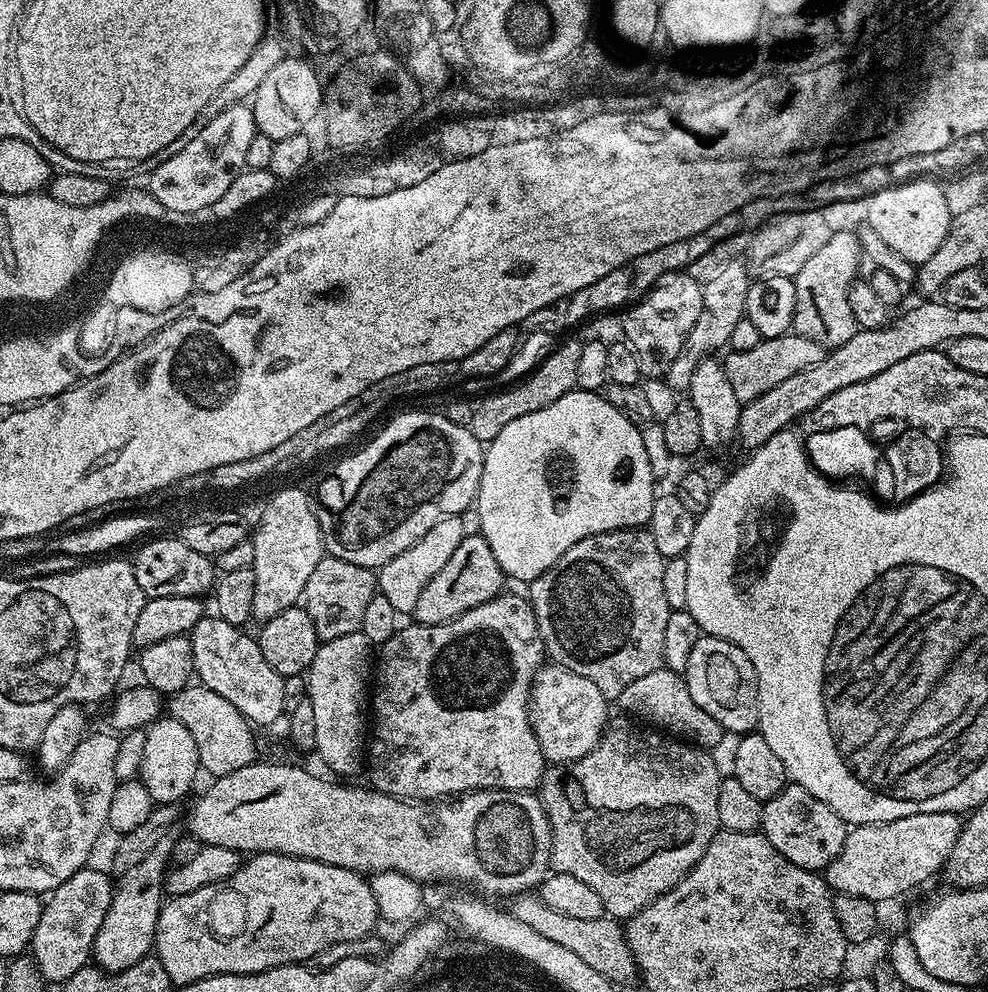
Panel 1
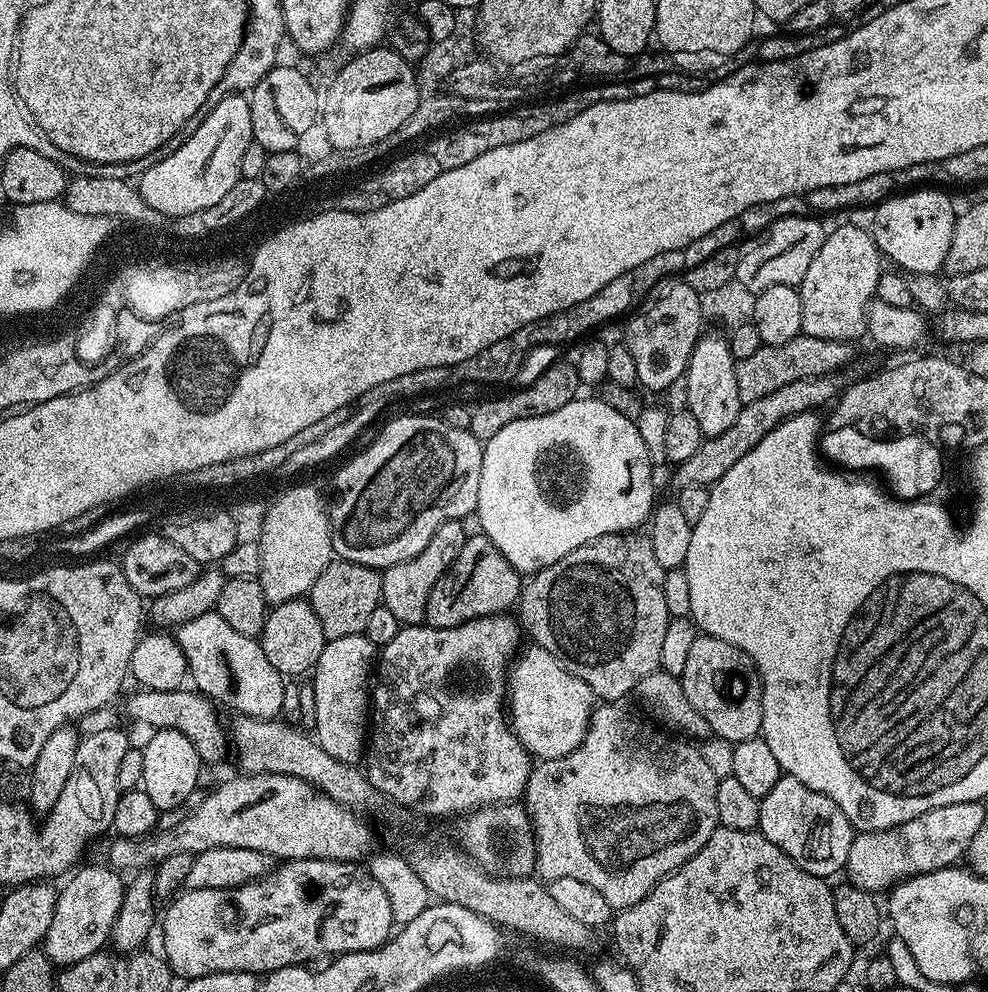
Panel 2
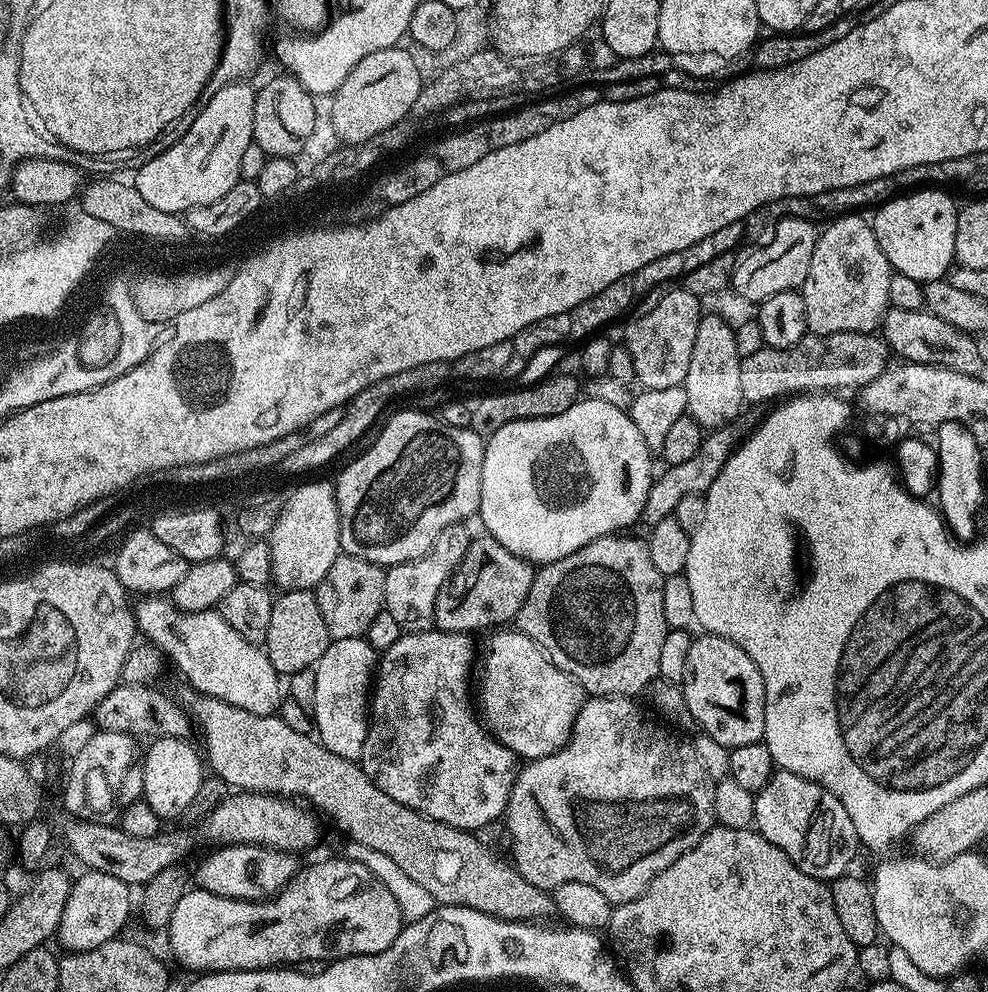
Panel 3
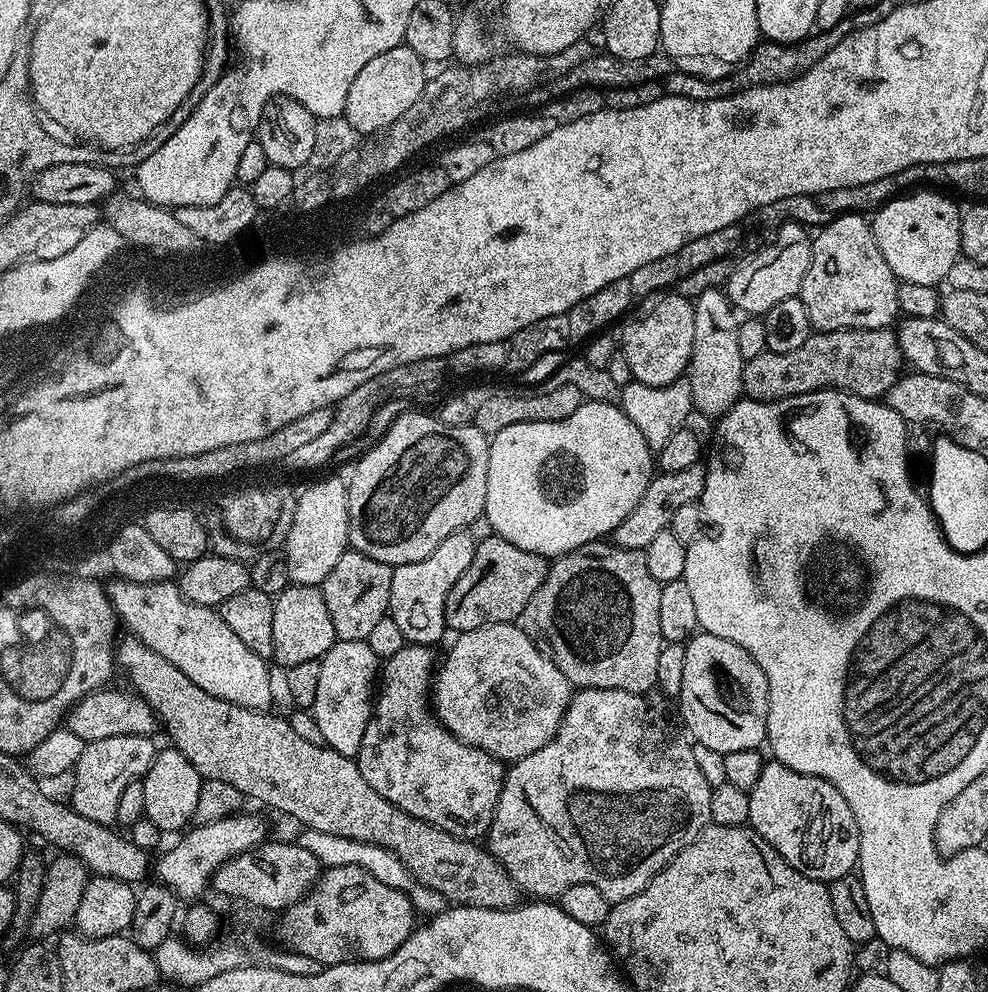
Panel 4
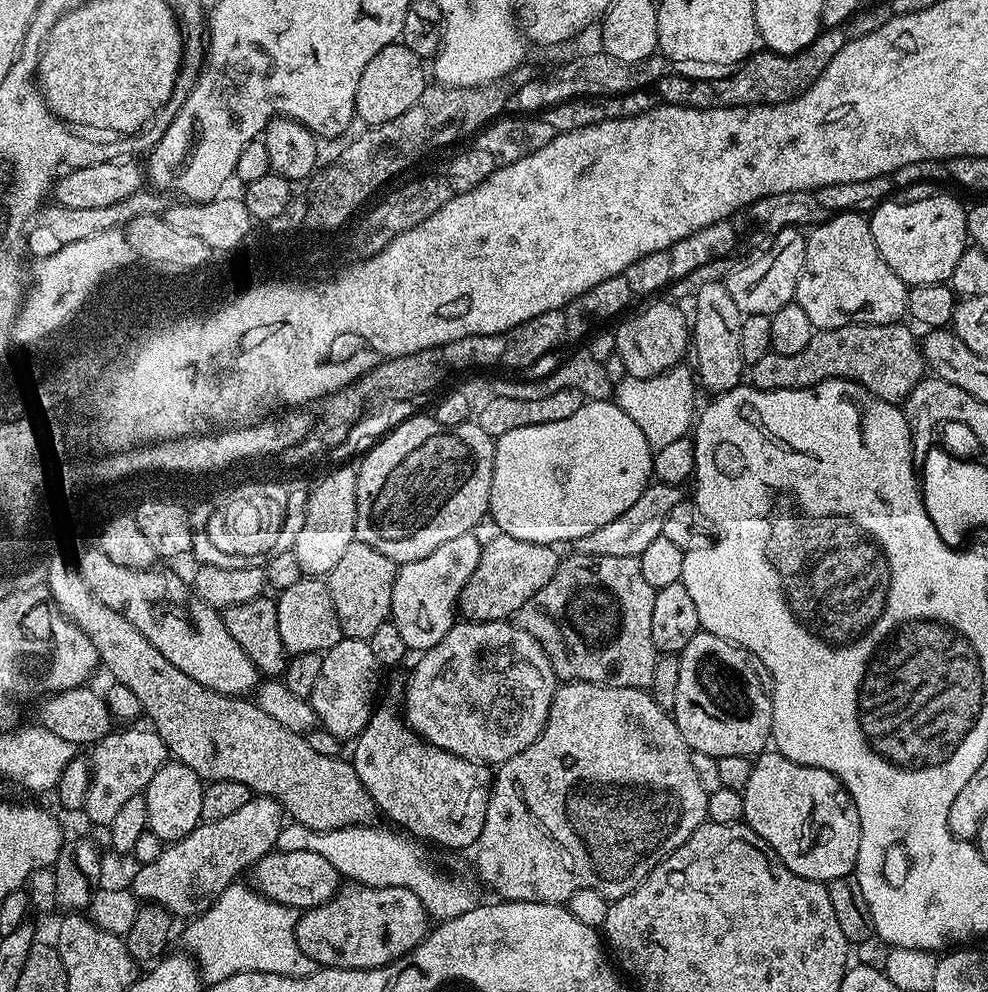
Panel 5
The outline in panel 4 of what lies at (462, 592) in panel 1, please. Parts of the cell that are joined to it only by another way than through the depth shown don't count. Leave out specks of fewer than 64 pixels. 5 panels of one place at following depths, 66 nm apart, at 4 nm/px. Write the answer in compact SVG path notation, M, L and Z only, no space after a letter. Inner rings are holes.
M498 535L486 538L485 541L476 542L476 553L474 562L466 566L466 574L454 582L450 594L446 598L446 610L444 611L444 622L453 633L459 634L478 630L482 626L491 624L511 624L519 621L522 610L526 610L526 602L534 598L534 590L542 586L542 582L548 573L549 561L543 556L534 554L530 550L522 550L522 546L514 546L506 542Z

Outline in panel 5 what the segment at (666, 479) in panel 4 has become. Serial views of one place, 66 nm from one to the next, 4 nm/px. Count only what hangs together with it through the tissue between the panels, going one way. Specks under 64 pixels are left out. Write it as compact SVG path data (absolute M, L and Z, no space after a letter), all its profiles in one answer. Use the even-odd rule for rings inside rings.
M659 482L649 483L647 490L626 510L626 514L618 514L614 522L606 522L606 526L598 526L598 530L586 534L586 538L578 538L574 542L574 548L582 556L605 556L606 558L630 558L642 554L654 538L664 535L666 517L670 515L670 509L678 506L682 499L682 492L677 485L662 484Z

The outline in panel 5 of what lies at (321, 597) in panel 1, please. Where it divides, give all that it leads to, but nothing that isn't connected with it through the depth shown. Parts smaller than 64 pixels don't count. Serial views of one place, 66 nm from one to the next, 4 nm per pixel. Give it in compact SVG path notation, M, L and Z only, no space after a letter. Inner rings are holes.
M355 539L342 553L338 566L334 566L334 570L328 573L326 583L330 598L334 598L334 610L347 639L367 641L370 634L378 630L378 626L389 623L397 567L394 561L386 558L386 554L380 554L374 550L374 546L366 546Z

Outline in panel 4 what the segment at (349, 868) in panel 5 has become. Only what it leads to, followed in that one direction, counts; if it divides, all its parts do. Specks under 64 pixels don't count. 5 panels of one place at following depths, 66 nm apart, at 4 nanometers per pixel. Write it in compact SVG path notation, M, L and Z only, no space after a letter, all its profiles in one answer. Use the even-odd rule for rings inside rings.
M307 830L301 831L301 833L301 836L298 836L298 843L306 846L306 850L314 853L319 858L321 865L338 868L342 866L365 868L370 874L374 874L374 878L378 878L378 882L386 882L386 886L394 886L400 892L405 892L410 898L412 907L416 909L421 917L431 918L444 911L446 907L444 896L434 890L430 890L426 886L422 886L416 881L406 871L403 862L390 850L386 850L377 844L356 842L350 838L338 838L334 834L322 834L321 832L310 832Z

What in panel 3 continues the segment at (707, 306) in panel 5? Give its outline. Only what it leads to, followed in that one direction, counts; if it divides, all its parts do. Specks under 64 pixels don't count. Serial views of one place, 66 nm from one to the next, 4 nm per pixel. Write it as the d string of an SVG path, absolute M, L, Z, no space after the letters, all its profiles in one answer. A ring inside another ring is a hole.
M701 315L698 335L694 338L694 354L690 354L690 370L686 370L683 388L688 403L687 415L692 416L701 428L711 430L723 428L745 407L742 398L741 357L738 346L734 346L735 327L720 316Z

